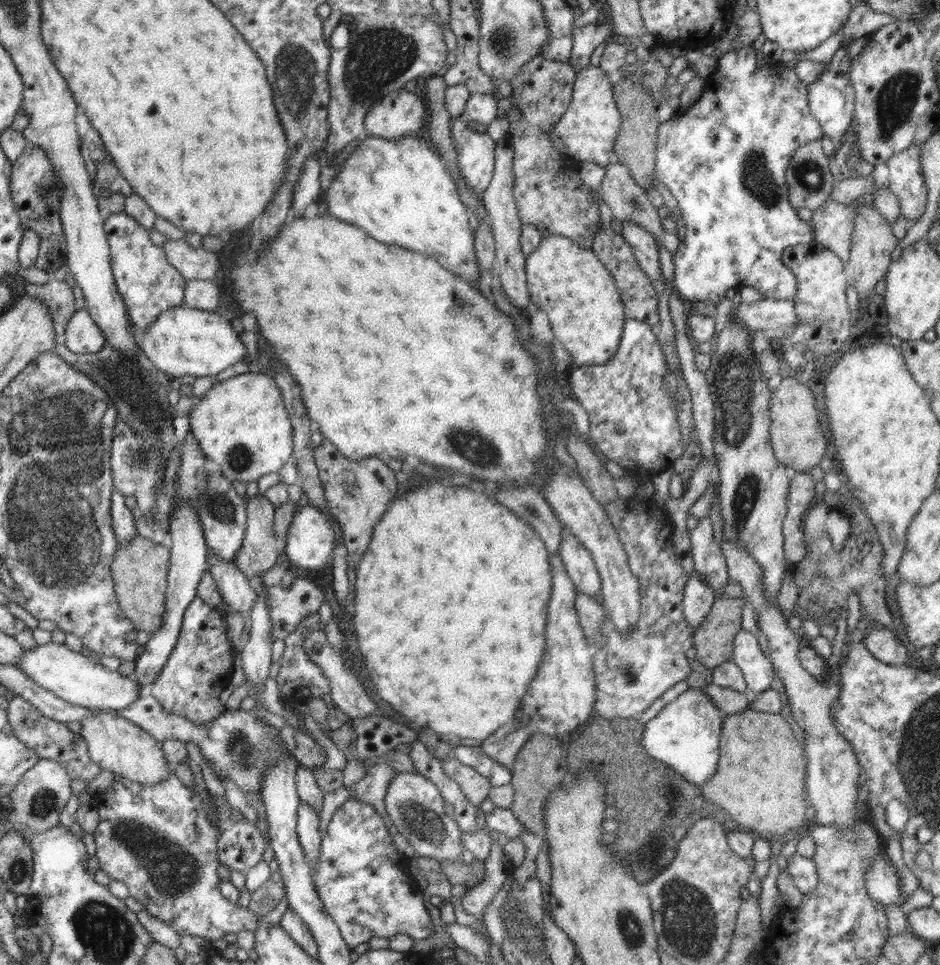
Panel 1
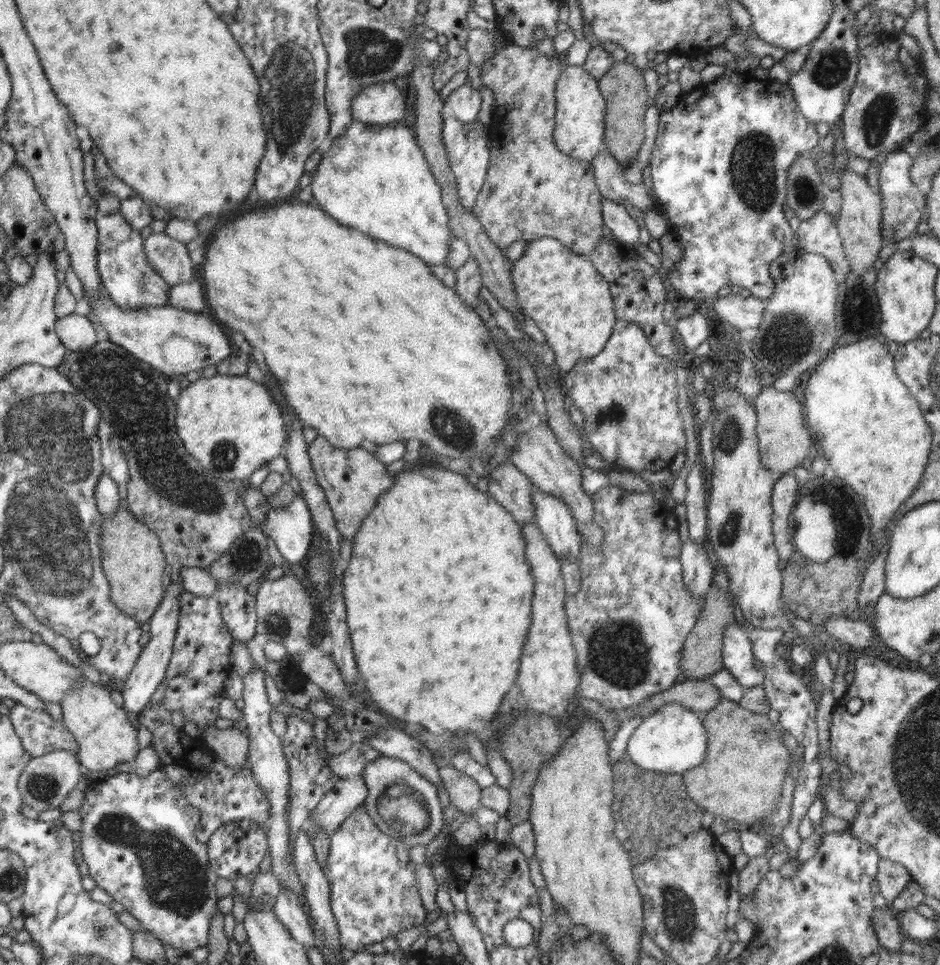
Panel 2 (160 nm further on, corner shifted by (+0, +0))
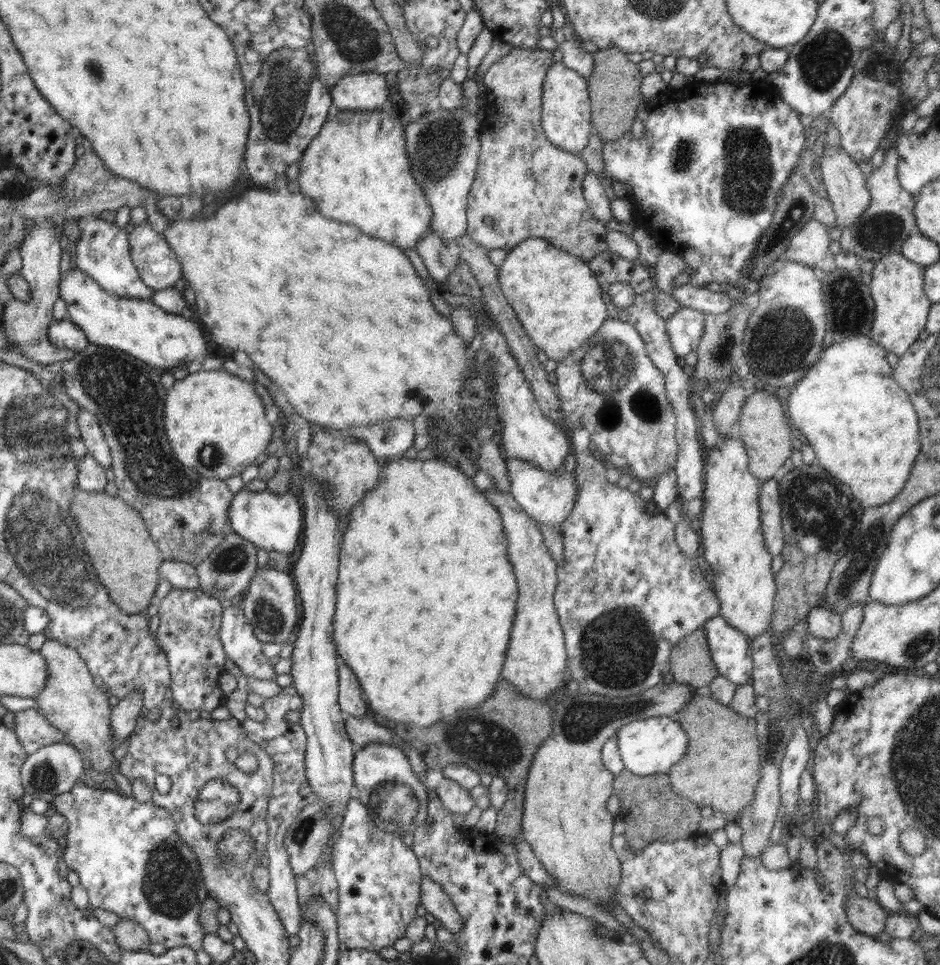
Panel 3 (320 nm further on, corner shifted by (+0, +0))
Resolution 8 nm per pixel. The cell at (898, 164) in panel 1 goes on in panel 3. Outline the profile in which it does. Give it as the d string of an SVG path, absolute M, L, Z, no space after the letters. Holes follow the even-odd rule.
M895 148L885 152L883 163L865 177L870 193L870 204L859 216L854 229L840 227L839 242L841 250L855 254L860 261L871 260L877 263L892 251L899 251L904 240L916 233L916 219L913 213L914 194L904 190L897 177L898 153Z

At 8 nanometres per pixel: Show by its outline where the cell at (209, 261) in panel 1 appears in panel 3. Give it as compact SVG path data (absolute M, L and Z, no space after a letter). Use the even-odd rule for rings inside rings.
M136 225L128 238L132 262L144 284L158 291L183 278L176 253L163 235L150 225Z

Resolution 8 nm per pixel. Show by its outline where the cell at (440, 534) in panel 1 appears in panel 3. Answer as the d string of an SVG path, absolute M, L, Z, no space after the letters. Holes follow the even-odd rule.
M400 456L383 462L378 484L355 504L348 516L348 527L343 534L339 554L333 618L333 641L337 654L356 675L368 706L377 716L394 722L416 722L426 726L430 722L438 722L440 718L452 716L460 708L478 708L488 696L492 696L494 686L500 680L519 595L518 581L513 566L508 562L507 546L500 513L490 504L485 493L474 485L472 478L462 471L441 457L420 460Z

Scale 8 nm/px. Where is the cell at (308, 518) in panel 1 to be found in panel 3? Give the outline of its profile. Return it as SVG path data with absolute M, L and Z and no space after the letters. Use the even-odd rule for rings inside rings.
M246 488L233 494L228 509L231 532L252 541L259 548L266 551L284 552L290 555L303 535L303 510L296 495L288 492L276 494L268 490L262 492L249 491Z

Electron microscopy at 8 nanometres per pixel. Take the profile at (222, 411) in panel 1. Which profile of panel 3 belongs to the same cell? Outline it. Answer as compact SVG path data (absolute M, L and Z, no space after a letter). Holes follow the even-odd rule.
M201 370L188 374L184 380L176 380L167 391L163 423L165 436L170 442L173 455L177 461L188 468L194 469L209 479L226 480L241 472L264 452L272 440L272 425L264 417L264 405L254 390L253 384L248 384L226 370Z

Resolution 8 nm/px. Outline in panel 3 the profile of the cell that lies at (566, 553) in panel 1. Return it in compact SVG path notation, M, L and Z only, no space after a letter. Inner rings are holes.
M507 458L506 466L510 478L509 492L514 500L538 523L554 527L561 532L562 523L570 516L574 508L577 485L575 476L565 471L564 473L547 473L541 468L521 461L520 459Z

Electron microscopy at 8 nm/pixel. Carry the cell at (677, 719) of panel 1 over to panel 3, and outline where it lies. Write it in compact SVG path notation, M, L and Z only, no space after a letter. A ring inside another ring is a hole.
M658 716L625 724L617 731L617 745L625 769L632 774L646 776L667 773L673 764L683 759L687 751L688 737L677 719Z

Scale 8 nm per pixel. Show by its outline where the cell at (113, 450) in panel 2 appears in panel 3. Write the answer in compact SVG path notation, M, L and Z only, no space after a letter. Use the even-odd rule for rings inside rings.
M80 409L77 414L77 425L80 431L84 447L88 449L88 454L91 455L98 464L101 464L105 469L111 466L112 452L108 447L108 442L102 436L100 426L96 424L95 414L86 409Z

